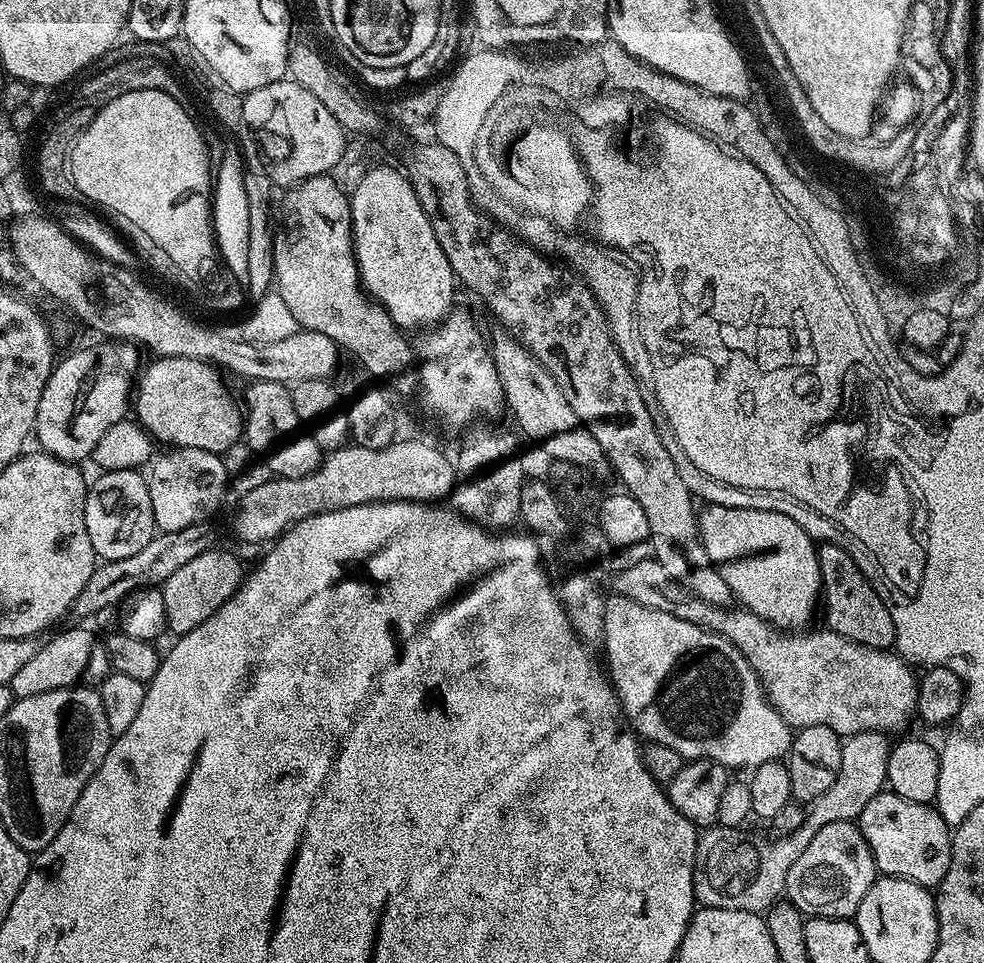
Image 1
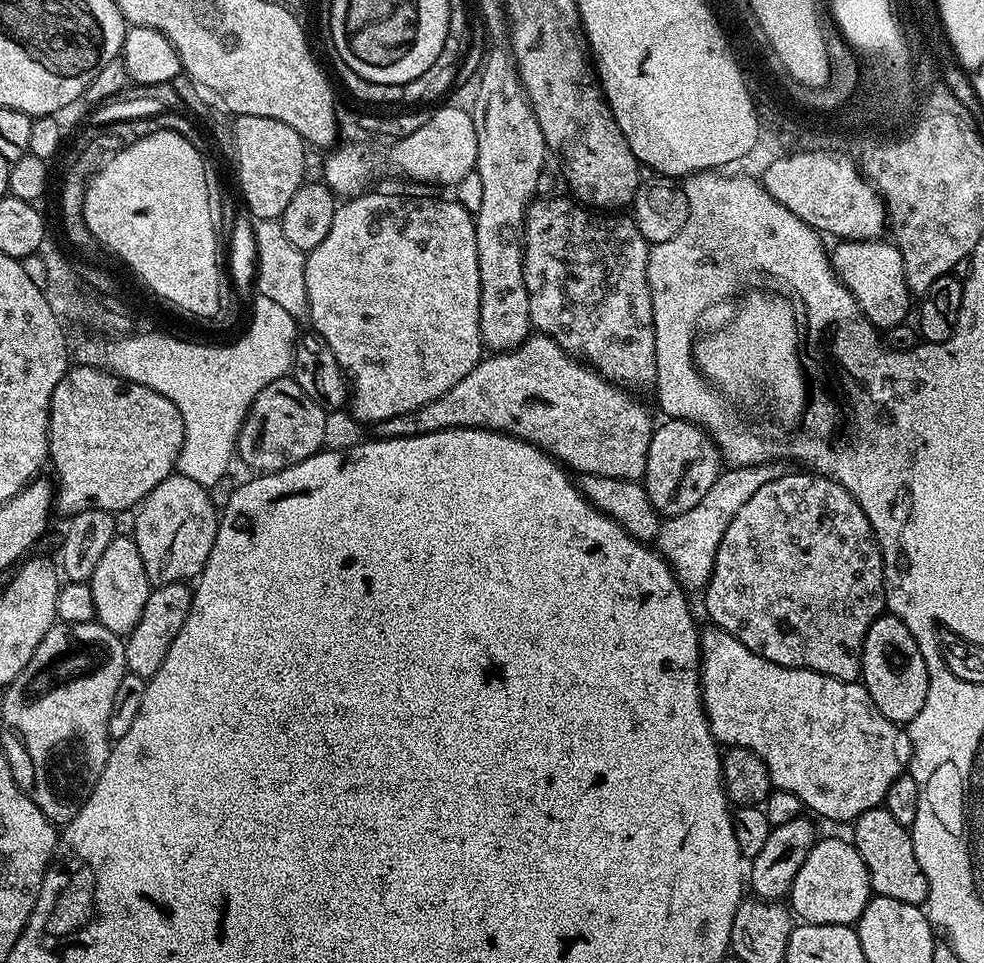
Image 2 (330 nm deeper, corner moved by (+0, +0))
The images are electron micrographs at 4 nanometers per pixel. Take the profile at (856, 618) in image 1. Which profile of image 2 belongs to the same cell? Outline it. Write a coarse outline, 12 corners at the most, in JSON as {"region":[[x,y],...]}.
{"region":[[766,482],[703,589],[787,668],[861,679],[884,556],[843,483]]}

